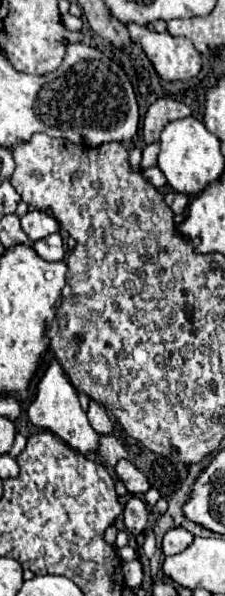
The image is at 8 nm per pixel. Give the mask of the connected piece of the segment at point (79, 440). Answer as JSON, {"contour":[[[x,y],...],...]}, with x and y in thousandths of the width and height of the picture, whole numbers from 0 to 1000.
{"contour":[[[227,604],[227,611],[200,621],[200,628],[182,631],[182,638],[164,644],[156,668],[138,671],[138,678],[120,685],[120,698],[129,698],[129,705],[156,715],[227,721],[236,728],[253,728],[324,755],[342,755],[360,762],[413,762],[413,758],[431,758],[440,728],[404,718],[404,711],[387,705],[387,695],[351,681],[342,658],[316,648],[316,641],[298,638],[298,631],[289,631],[289,624],[280,624],[280,617],[262,614],[253,604]]]}

